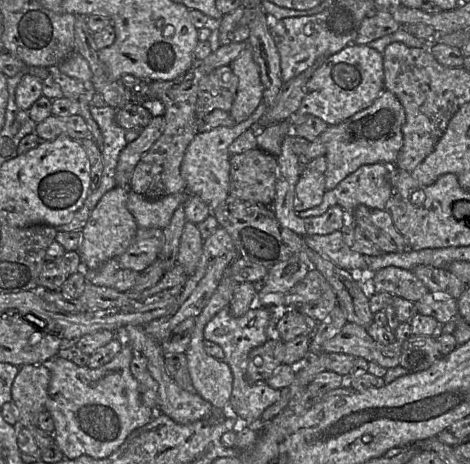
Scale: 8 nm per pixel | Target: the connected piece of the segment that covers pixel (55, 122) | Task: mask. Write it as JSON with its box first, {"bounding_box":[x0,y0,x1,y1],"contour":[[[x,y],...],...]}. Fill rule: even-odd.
{"bounding_box":[35,114,92,141],"contour":[[[79,114],[71,116],[50,115],[44,121],[36,124],[35,133],[41,141],[55,140],[61,136],[77,141],[92,138],[87,123]]]}

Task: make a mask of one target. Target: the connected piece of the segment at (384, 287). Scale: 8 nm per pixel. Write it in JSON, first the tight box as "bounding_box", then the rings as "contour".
{"bounding_box":[366,266,429,302],"contour":[[[389,266],[371,274],[371,279],[366,280],[370,294],[388,292],[416,302],[429,292],[411,270]]]}

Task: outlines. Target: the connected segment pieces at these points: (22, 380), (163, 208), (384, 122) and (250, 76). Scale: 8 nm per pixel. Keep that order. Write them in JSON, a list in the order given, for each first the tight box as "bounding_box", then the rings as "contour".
[{"bounding_box":[12,364,51,427],"contour":[[[46,364],[21,366],[12,384],[12,403],[17,409],[20,427],[38,426],[40,415],[46,411],[51,373]]]},{"bounding_box":[127,190,188,228],"contour":[[[129,190],[127,208],[139,228],[160,228],[168,226],[175,210],[188,199],[188,191],[171,194],[159,199],[148,199]]]},{"bounding_box":[318,89,405,189],"contour":[[[384,89],[368,108],[339,124],[329,125],[318,137],[326,148],[325,189],[332,189],[364,164],[380,162],[393,165],[403,145],[402,126],[405,120],[402,104],[392,92]]]},{"bounding_box":[229,46,263,123],"contour":[[[250,46],[229,66],[238,78],[237,93],[229,113],[236,123],[241,123],[249,118],[262,102],[263,86]]]}]

